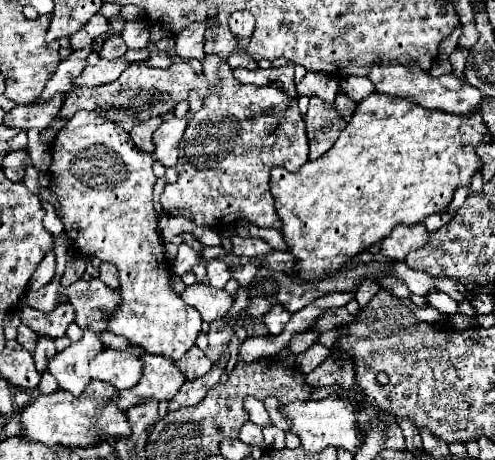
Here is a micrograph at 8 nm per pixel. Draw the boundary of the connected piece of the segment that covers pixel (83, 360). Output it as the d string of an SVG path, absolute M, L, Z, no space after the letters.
M85 330L79 342L73 342L69 348L65 348L63 352L55 354L55 358L49 360L47 372L53 374L53 378L59 384L59 390L79 396L91 382L87 364L101 350L103 344L99 340L99 334L93 334L93 330Z

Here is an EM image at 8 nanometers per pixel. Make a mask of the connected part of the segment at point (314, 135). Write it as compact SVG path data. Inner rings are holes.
M313 96L309 102L305 124L309 138L309 160L317 160L319 156L323 156L347 126L335 106L323 102L317 96Z

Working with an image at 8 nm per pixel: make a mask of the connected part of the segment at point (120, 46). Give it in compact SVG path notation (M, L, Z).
M113 36L109 42L105 42L105 46L101 48L99 56L105 58L105 60L117 60L117 58L124 56L126 52L127 46L125 46L123 38L121 36Z

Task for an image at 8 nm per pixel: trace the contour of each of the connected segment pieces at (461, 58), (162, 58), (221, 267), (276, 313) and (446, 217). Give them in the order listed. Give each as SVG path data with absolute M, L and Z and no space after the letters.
M457 48L450 56L449 61L452 65L453 75L460 78L463 76L466 62L467 62L468 51Z
M157 52L153 54L153 58L145 60L147 66L153 66L153 68L169 68L173 64L173 56L169 52Z
M219 258L209 260L209 264L207 264L207 280L209 280L209 284L213 288L225 288L229 278L231 278L231 270L223 260L219 260Z
M273 306L265 316L263 316L263 322L267 324L267 330L269 334L279 334L283 332L285 324L291 320L291 312L287 312L283 306Z
M456 212L429 215L425 218L424 225L429 232L436 232L441 227L447 225L454 218Z

